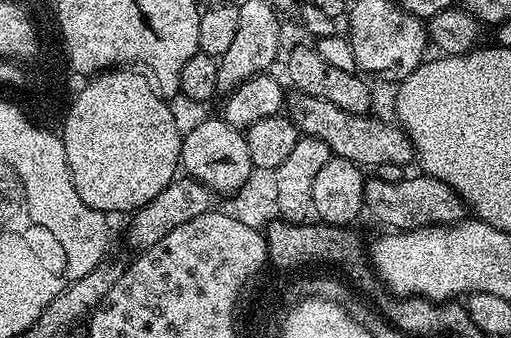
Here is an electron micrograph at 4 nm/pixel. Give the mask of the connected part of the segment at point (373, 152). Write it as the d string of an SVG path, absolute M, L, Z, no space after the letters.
M307 93L301 94L299 98L294 112L296 126L304 135L313 135L316 139L326 141L335 158L356 163L361 169L379 169L382 165L391 163L408 165L414 159L412 140L395 122L371 114L348 113L330 101L322 101L322 97Z

